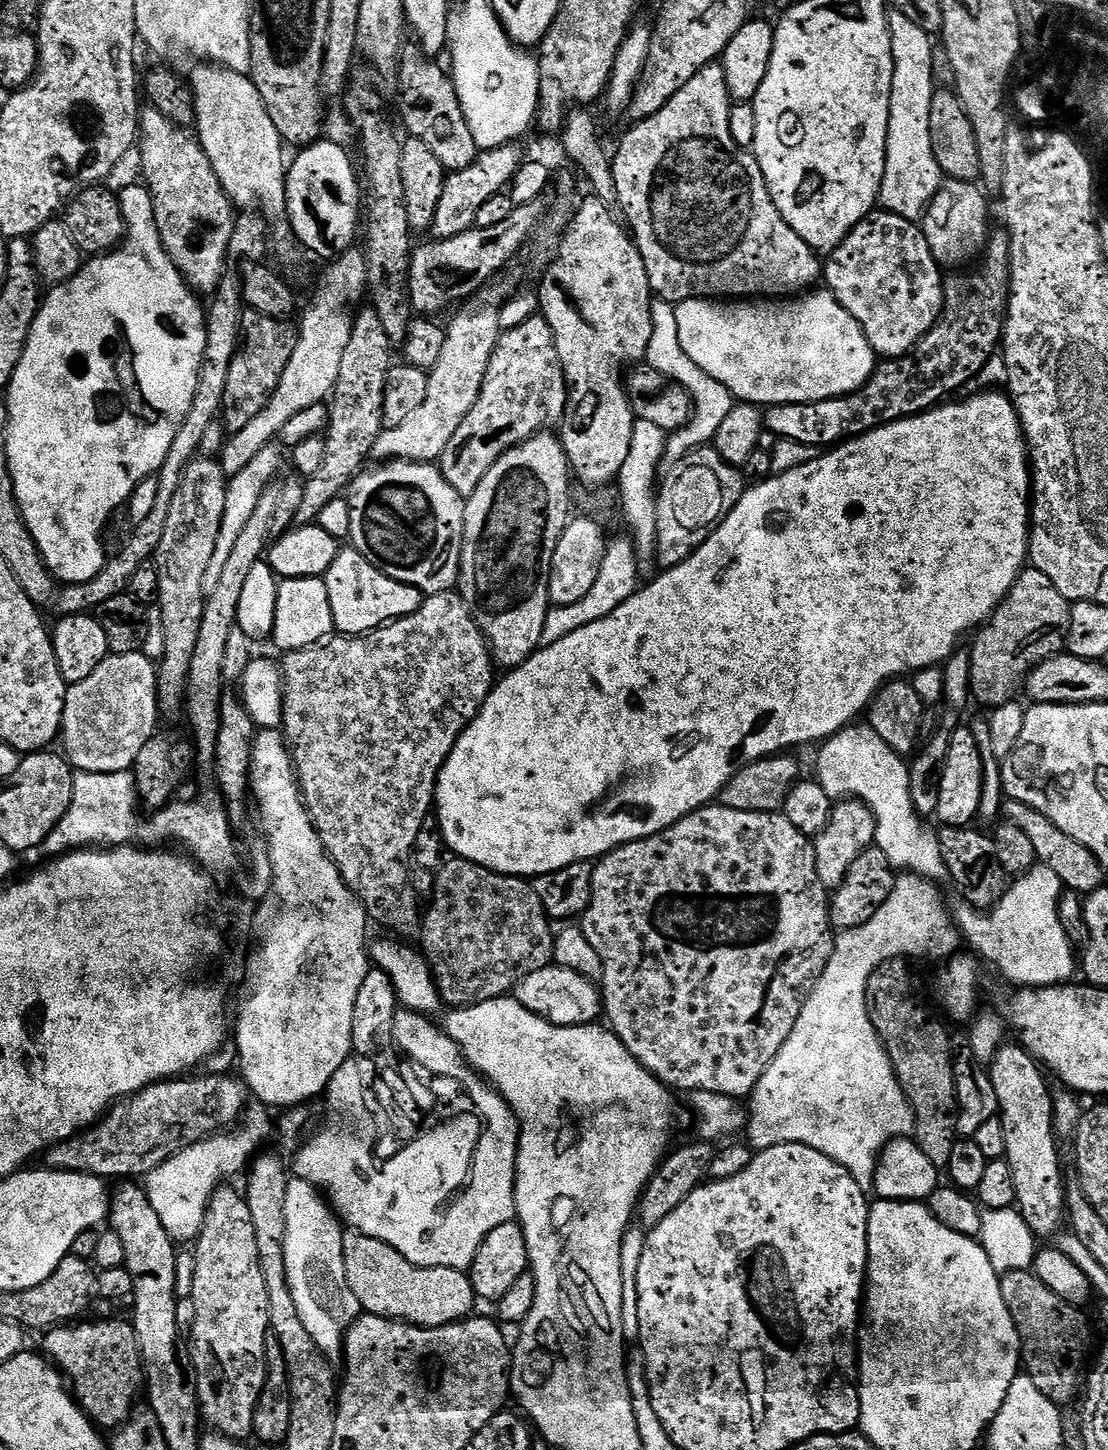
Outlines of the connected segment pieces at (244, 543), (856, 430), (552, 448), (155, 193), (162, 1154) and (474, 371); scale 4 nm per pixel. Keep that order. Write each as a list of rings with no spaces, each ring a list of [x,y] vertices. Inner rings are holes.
[[[276,486],[265,488],[254,506],[254,514],[250,514],[250,522],[246,522],[242,534],[238,537],[230,558],[226,561],[222,574],[218,577],[218,586],[207,593],[202,614],[202,626],[198,626],[198,646],[194,646],[194,658],[190,658],[190,674],[186,693],[186,717],[192,727],[191,743],[194,745],[194,760],[206,770],[215,763],[215,750],[218,746],[219,706],[221,693],[226,683],[222,674],[222,662],[225,657],[226,642],[229,641],[230,630],[236,626],[238,618],[238,601],[242,599],[242,589],[250,569],[265,559],[273,539],[272,523],[278,520],[279,496],[281,489]]]
[[[993,231],[988,236],[982,252],[980,268],[964,272],[961,276],[947,277],[944,280],[944,309],[921,340],[905,356],[884,358],[877,363],[870,378],[858,390],[845,396],[831,396],[822,402],[798,402],[797,404],[773,404],[764,412],[764,426],[769,433],[781,440],[805,444],[819,450],[828,450],[853,437],[866,434],[884,424],[893,424],[907,416],[917,416],[935,408],[951,392],[956,392],[971,376],[976,376],[988,364],[992,355],[997,355],[998,345],[1004,335],[1004,322],[1010,295],[1010,269],[1012,267],[1012,241],[1007,231]]]
[[[548,430],[538,432],[526,442],[515,444],[510,450],[506,450],[506,454],[502,454],[502,458],[498,458],[498,462],[494,462],[494,466],[490,466],[490,470],[486,470],[486,478],[482,478],[482,482],[478,482],[478,490],[474,490],[474,494],[467,497],[464,505],[464,541],[460,547],[458,592],[464,597],[474,622],[482,630],[484,639],[487,640],[488,647],[492,650],[493,661],[497,665],[500,663],[501,669],[504,670],[518,667],[522,662],[529,660],[541,647],[542,626],[546,626],[550,607],[548,603],[548,579],[552,569],[554,550],[558,546],[558,538],[562,538],[570,519],[570,513],[568,513],[568,480],[570,481],[568,459],[564,453],[564,447],[560,444],[559,435],[552,433],[551,436],[550,433],[551,431]]]
[[[148,106],[140,113],[138,132],[138,152],[140,148],[140,160],[144,163],[144,180],[148,183],[146,192],[152,202],[152,213],[160,231],[160,242],[165,246],[188,244],[188,252],[192,257],[188,260],[188,268],[183,269],[184,279],[193,289],[211,289],[226,271],[224,260],[226,261],[229,255],[228,243],[231,232],[235,229],[237,215],[234,205],[224,192],[206,151],[191,131],[173,124],[157,108]]]
[[[201,1074],[202,1076],[193,1075],[191,1078],[177,1078],[174,1080],[161,1080],[158,1084],[151,1084],[149,1088],[144,1088],[140,1092],[135,1092],[133,1096],[125,1096],[123,1100],[116,1101],[91,1128],[72,1136],[68,1140],[63,1140],[61,1144],[55,1144],[53,1148],[49,1148],[46,1153],[47,1167],[58,1172],[85,1172],[91,1176],[99,1176],[101,1178],[109,1178],[108,1176],[120,1176],[116,1178],[144,1178],[148,1173],[155,1170],[156,1167],[162,1166],[172,1156],[177,1156],[181,1152],[197,1145],[205,1137],[210,1137],[213,1134],[219,1133],[227,1124],[235,1125],[241,1119],[241,1112],[246,1103],[246,1088],[243,1083],[235,1075],[227,1074],[223,1076],[213,1076],[209,1074]]]
[[[476,308],[456,316],[446,328],[446,342],[442,346],[442,358],[428,372],[426,398],[418,410],[413,410],[399,426],[384,428],[373,446],[371,459],[376,462],[410,460],[436,462],[450,446],[462,418],[474,410],[490,358],[500,341],[500,313],[493,308]]]

